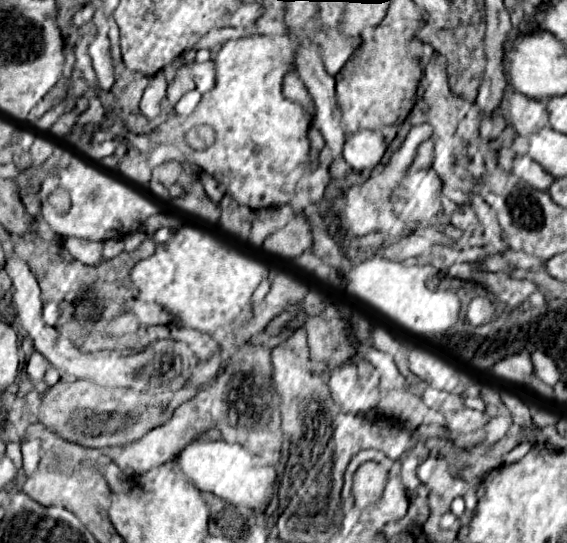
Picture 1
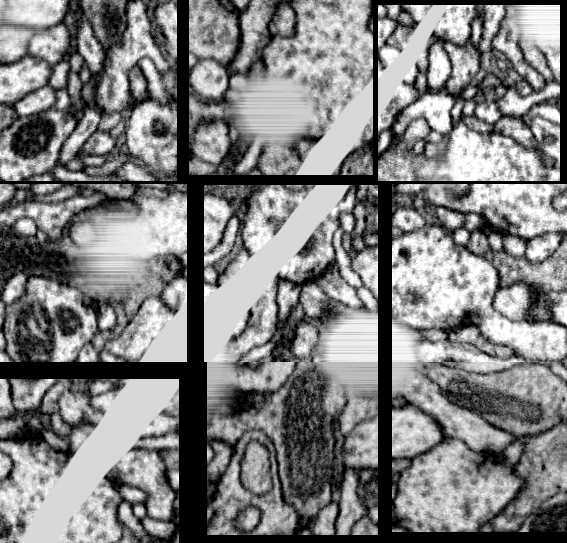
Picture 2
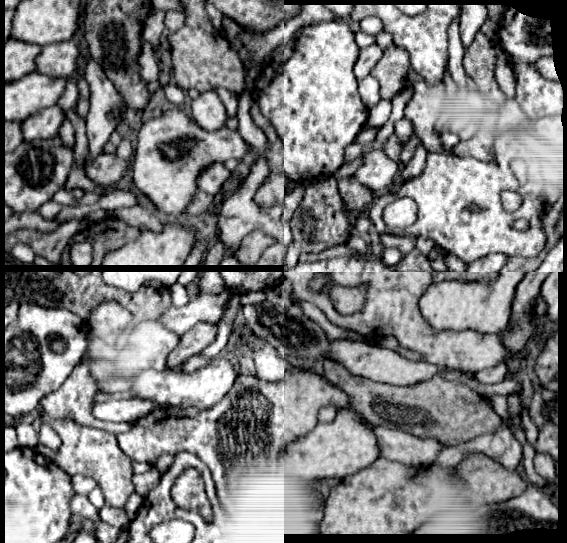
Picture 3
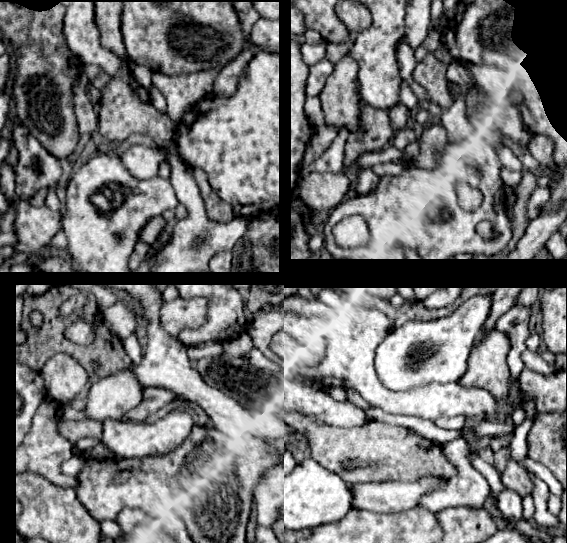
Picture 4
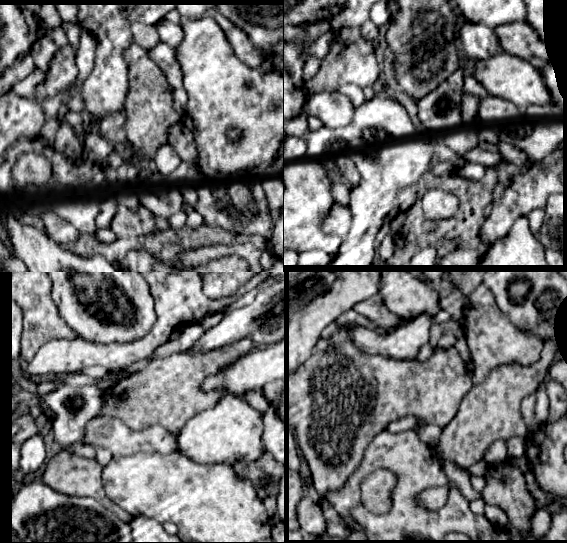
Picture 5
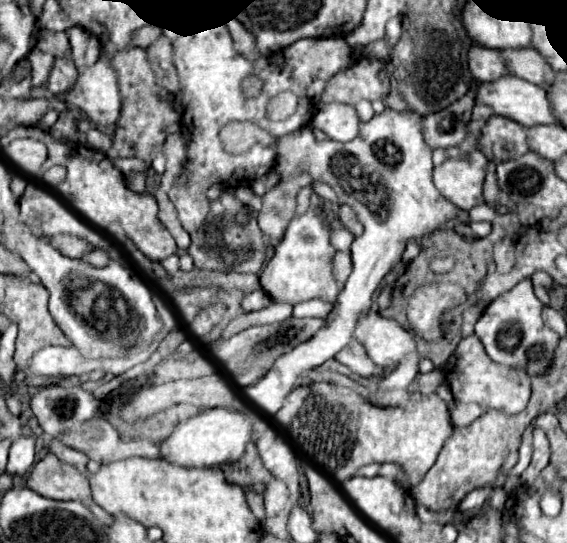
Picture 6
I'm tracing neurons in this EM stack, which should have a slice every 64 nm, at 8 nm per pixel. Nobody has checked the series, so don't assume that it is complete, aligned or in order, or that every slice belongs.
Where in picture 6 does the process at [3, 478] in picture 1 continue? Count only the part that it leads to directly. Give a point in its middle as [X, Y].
[20, 458]

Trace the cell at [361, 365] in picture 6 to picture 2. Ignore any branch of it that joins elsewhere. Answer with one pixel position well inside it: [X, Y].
[264, 319]

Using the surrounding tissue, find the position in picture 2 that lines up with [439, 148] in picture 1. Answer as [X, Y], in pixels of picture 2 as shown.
[125, 81]

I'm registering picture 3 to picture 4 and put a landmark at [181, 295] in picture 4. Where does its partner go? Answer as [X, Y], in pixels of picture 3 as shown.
[229, 234]

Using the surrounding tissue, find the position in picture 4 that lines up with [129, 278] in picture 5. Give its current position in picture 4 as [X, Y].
[396, 340]

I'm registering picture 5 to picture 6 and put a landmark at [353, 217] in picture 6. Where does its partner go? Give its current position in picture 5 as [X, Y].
[348, 168]

